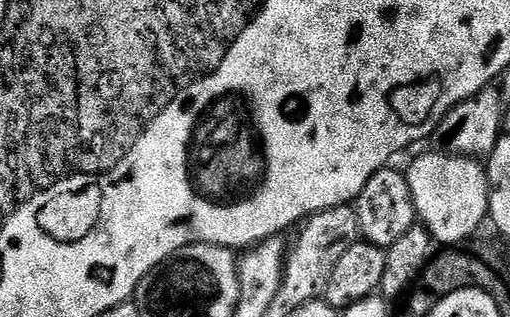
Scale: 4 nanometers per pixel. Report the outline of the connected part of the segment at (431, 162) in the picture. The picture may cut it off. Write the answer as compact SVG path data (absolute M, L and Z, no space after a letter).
M429 151L418 157L405 170L408 187L412 191L412 203L417 220L426 226L442 247L458 247L487 220L488 191L486 166L473 157L447 157L444 153Z

